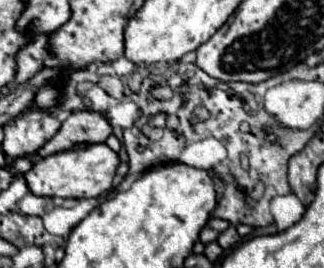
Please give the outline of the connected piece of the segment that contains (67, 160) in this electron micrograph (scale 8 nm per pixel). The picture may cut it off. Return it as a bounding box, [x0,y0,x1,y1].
[25,144,119,198]

